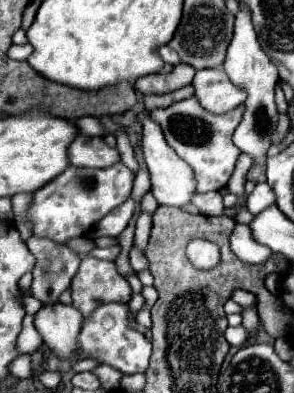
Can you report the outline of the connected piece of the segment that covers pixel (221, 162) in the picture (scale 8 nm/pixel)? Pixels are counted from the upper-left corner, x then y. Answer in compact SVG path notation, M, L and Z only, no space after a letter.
M195 95L189 99L183 99L175 105L169 105L165 109L155 109L151 111L153 121L157 121L165 133L167 143L175 149L175 153L187 161L187 165L191 165L193 173L195 173L195 181L197 181L197 191L199 193L207 193L207 191L221 191L227 187L237 159L241 155L241 151L233 145L231 135L235 131L235 127L239 125L239 121L243 119L243 105L231 109L231 113L207 113L207 109L203 109L199 105L199 101L195 101Z

